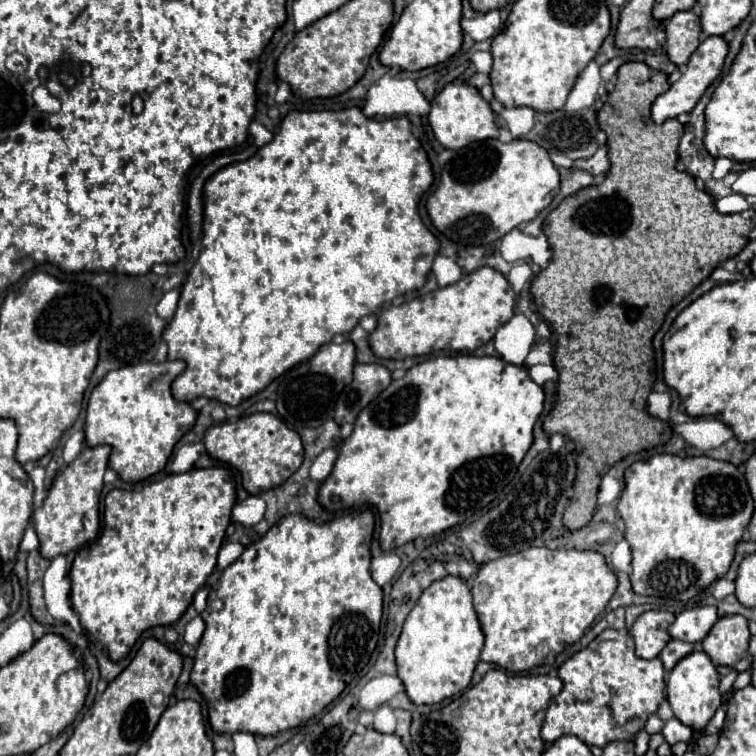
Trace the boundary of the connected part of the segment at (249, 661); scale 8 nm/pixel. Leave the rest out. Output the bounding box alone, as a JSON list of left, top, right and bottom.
[190,509,382,735]

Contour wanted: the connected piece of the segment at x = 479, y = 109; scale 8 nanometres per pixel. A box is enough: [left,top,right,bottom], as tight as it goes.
[428,83,498,151]

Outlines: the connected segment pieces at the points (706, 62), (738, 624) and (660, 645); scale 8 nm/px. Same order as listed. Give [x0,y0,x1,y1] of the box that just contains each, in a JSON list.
[[652,37,728,123],[702,615,750,667],[632,611,674,659]]

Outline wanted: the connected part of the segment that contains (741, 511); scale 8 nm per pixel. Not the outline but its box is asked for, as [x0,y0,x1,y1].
[618,453,754,601]

